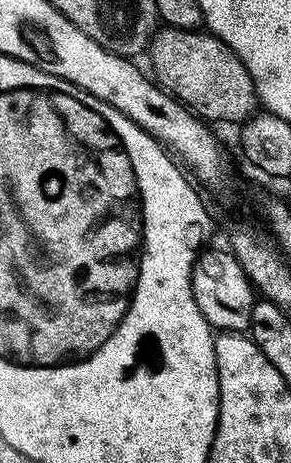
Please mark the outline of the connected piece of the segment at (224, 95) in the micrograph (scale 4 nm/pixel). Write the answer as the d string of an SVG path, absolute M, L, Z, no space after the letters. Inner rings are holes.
M161 25L153 34L146 54L152 57L151 73L160 89L167 90L205 122L243 124L257 113L258 99L254 80L250 72L246 72L246 64L242 64L240 57L211 32L200 28L179 30L174 26Z

